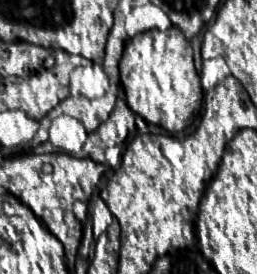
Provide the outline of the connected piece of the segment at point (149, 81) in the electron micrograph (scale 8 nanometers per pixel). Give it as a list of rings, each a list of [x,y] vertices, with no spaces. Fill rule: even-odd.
[[[173,26],[167,32],[149,30],[131,38],[123,50],[119,70],[121,70],[121,84],[125,88],[129,108],[141,118],[145,118],[147,122],[163,126],[169,132],[181,132],[187,126],[187,122],[199,116],[201,104],[203,104],[203,88],[201,88],[200,77],[194,65],[193,48],[185,40],[179,28]]]

